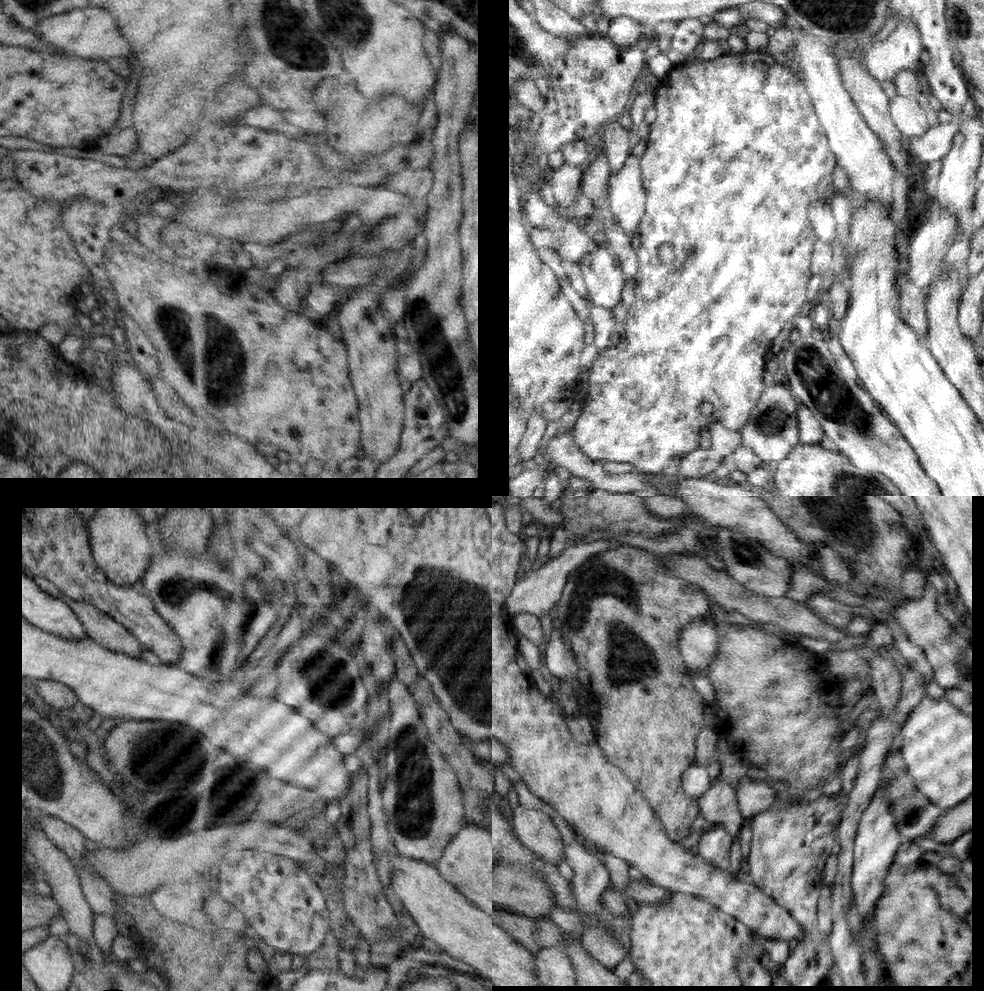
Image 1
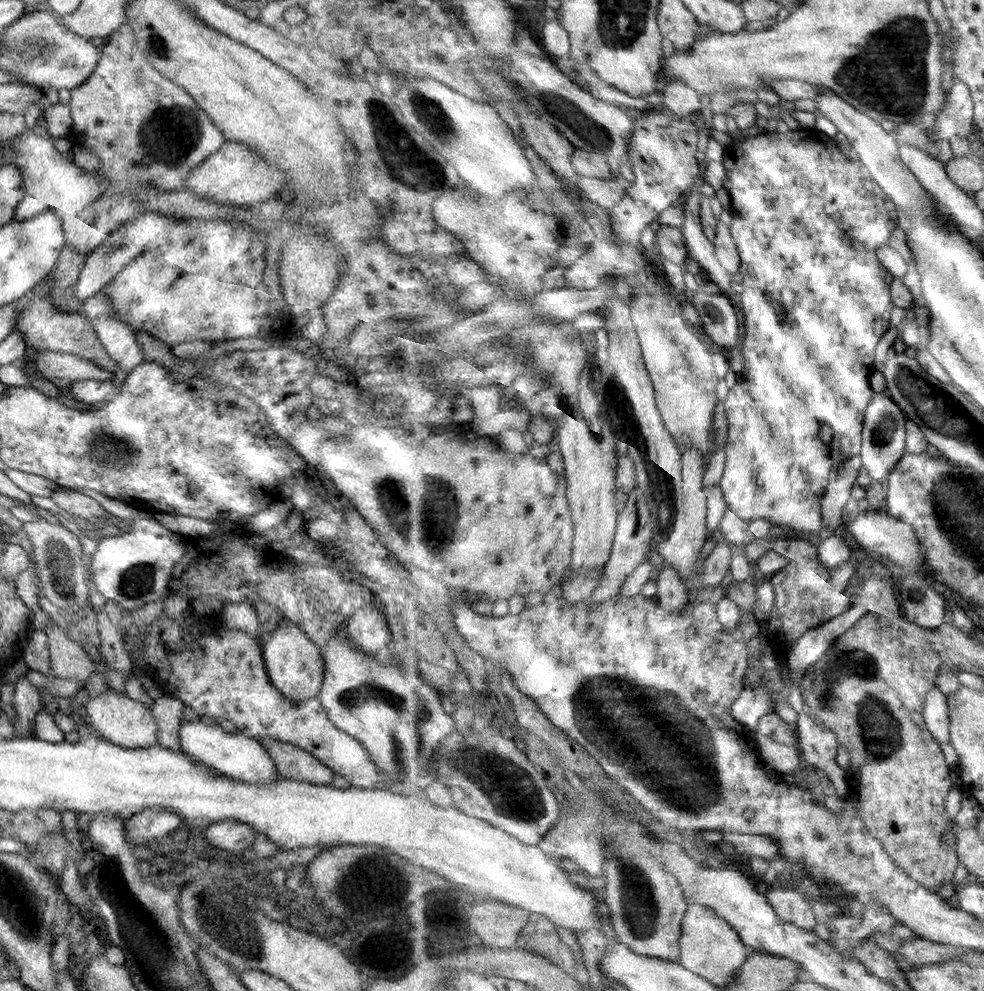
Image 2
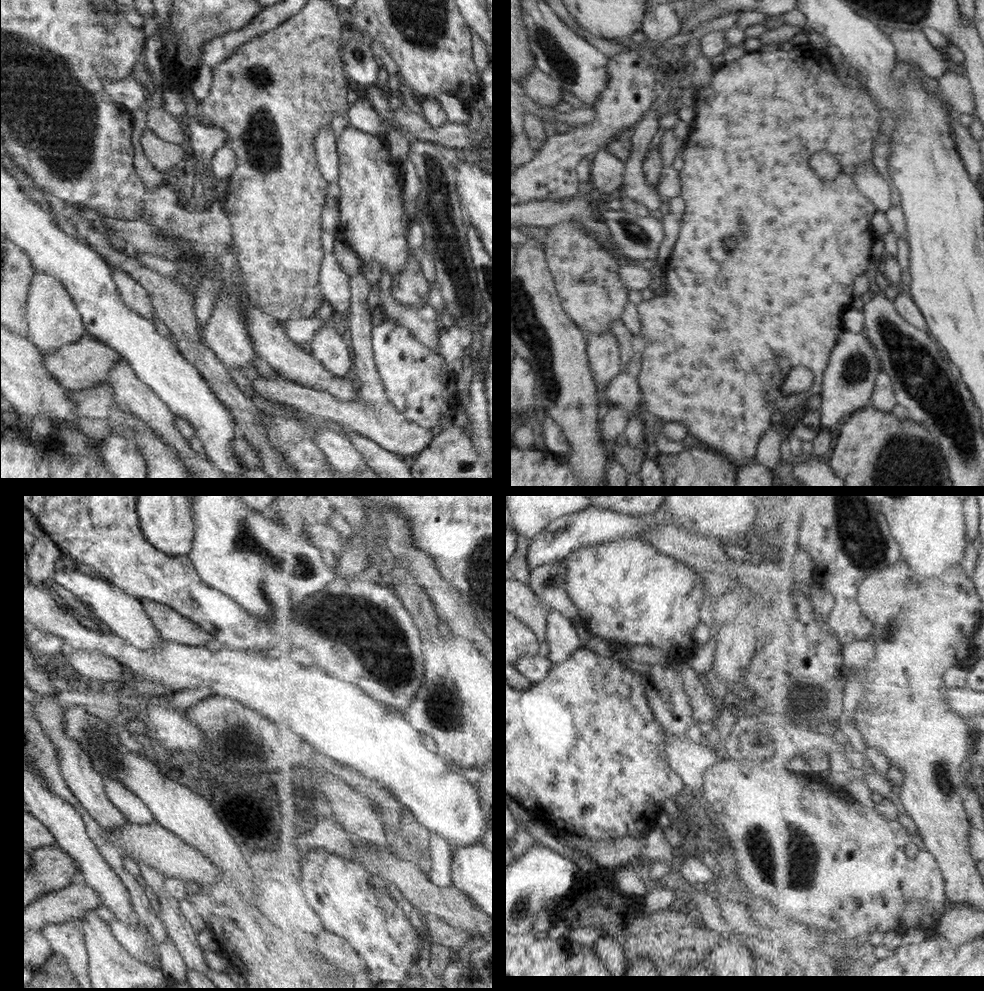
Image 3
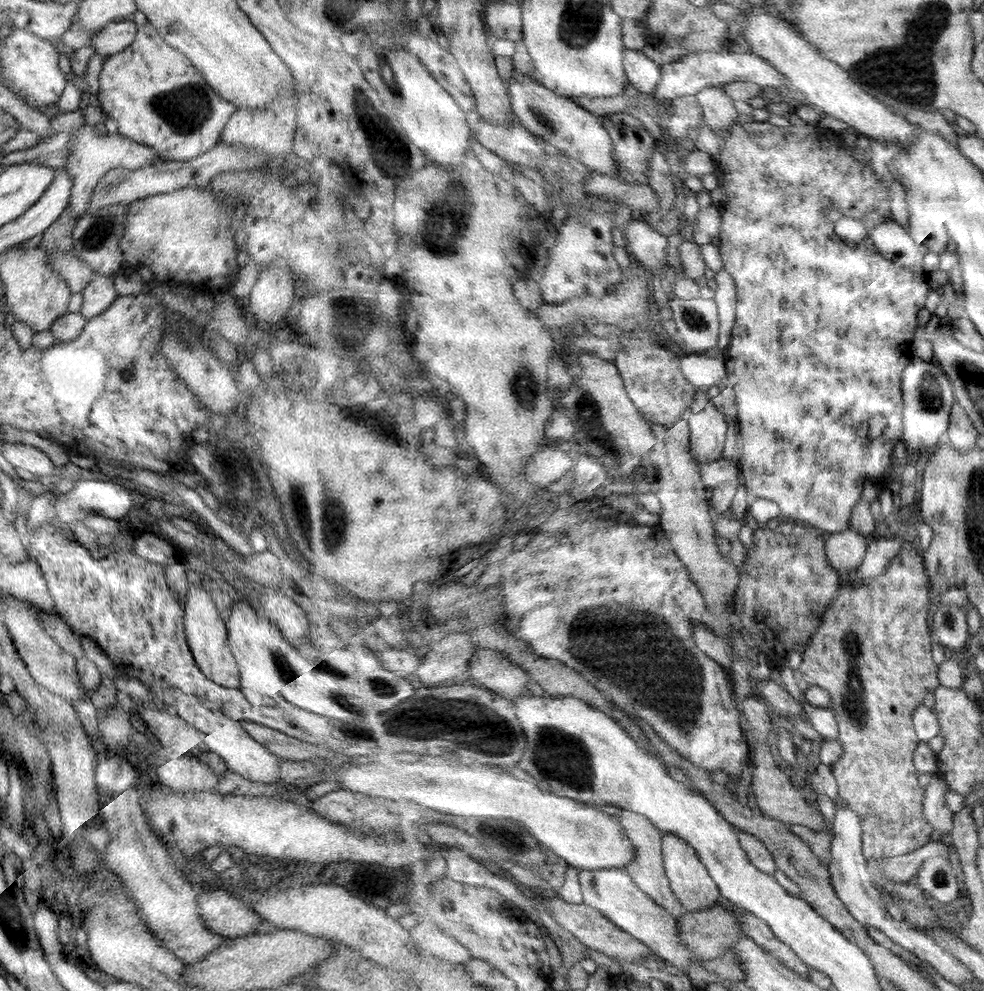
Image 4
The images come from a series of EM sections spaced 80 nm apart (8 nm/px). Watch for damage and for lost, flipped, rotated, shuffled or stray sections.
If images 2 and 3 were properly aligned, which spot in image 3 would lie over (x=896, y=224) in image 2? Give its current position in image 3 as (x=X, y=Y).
(x=889, y=148)

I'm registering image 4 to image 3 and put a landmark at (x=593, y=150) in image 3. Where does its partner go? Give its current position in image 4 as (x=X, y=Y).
(x=621, y=225)

